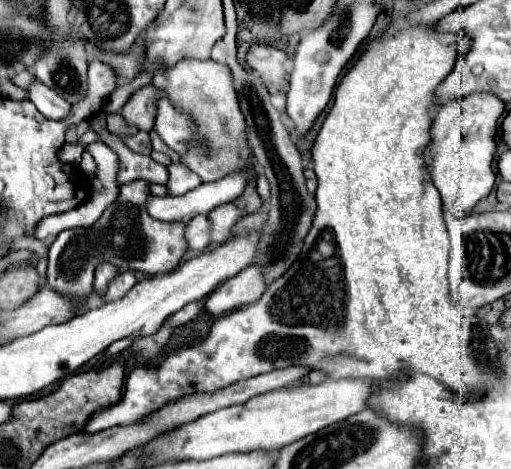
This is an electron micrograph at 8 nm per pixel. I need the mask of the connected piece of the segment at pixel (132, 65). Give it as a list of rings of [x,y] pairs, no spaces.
[[[138,40],[132,50],[128,54],[110,54],[110,52],[102,52],[98,50],[92,42],[86,42],[86,52],[88,52],[88,60],[98,58],[104,64],[110,64],[118,78],[124,82],[130,82],[132,78],[138,76],[142,62],[144,62],[144,48],[142,48],[142,40]]]

